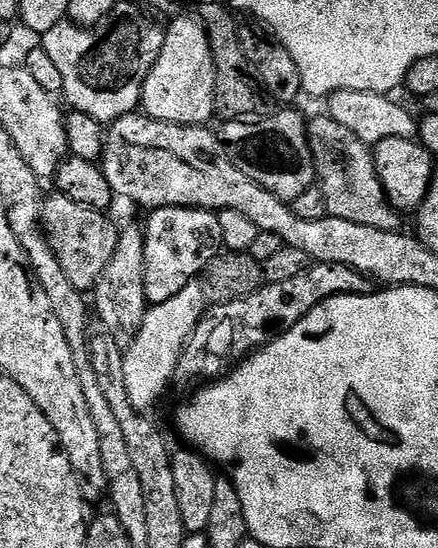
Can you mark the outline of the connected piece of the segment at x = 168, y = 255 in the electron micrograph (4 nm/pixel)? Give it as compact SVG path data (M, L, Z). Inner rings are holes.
M156 207L144 222L144 289L146 302L153 305L176 297L184 285L195 282L205 272L206 266L223 250L220 237L220 221L217 214L199 207Z

